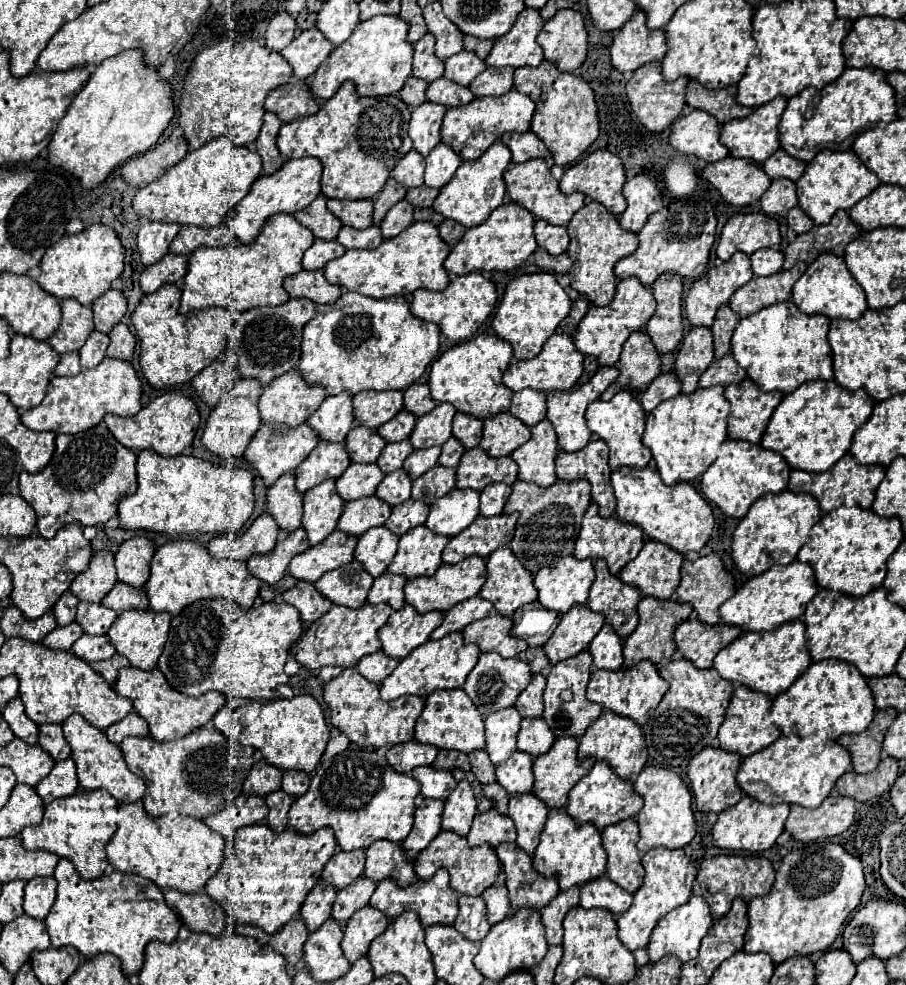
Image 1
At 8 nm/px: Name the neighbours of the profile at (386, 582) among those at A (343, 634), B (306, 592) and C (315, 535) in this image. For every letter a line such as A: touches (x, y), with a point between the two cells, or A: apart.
A: touches (380, 603)
B: apart
C: apart

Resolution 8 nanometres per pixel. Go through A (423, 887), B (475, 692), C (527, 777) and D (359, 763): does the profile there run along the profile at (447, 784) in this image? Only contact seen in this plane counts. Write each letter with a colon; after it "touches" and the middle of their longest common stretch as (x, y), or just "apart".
A: apart
B: apart
C: apart
D: touches (417, 781)

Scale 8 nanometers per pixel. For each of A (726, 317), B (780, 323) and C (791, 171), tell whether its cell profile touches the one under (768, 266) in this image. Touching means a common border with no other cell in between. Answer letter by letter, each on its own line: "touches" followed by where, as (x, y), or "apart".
A: apart
B: apart
C: apart

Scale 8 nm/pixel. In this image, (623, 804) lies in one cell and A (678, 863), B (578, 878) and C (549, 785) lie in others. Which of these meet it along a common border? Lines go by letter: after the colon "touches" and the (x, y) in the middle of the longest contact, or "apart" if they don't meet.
A: apart
B: touches (582, 821)
C: touches (578, 781)

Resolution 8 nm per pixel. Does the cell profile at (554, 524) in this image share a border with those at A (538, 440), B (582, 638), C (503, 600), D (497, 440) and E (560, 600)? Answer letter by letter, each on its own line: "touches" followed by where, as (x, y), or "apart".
A: touches (536, 483)
B: apart
C: touches (520, 561)
D: apart
E: touches (554, 563)

